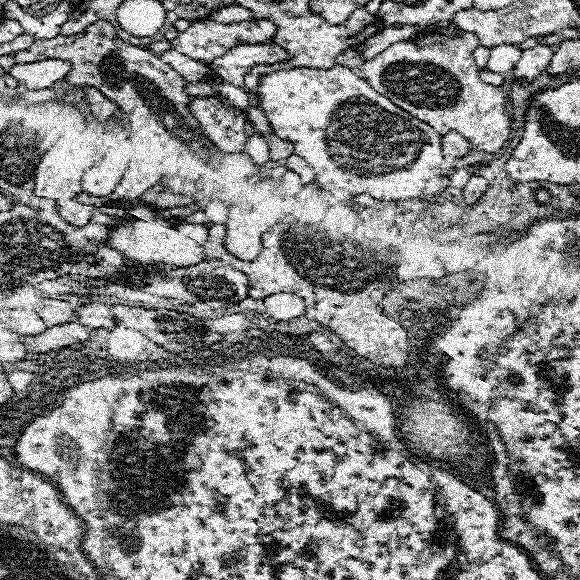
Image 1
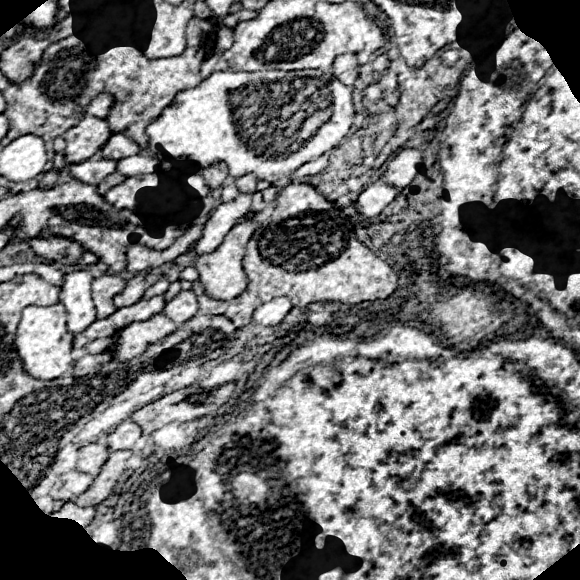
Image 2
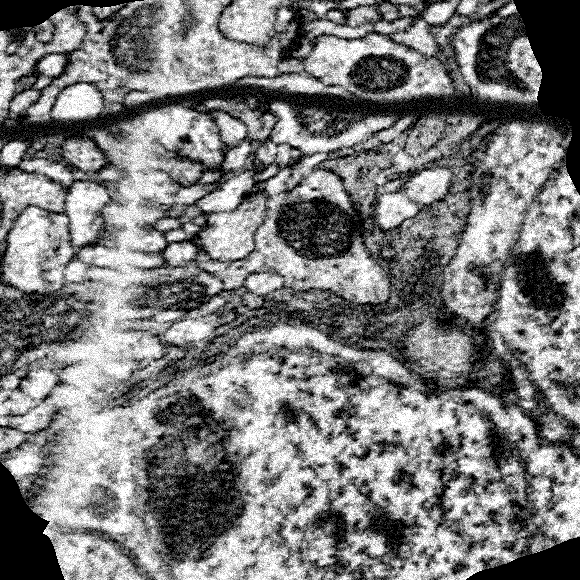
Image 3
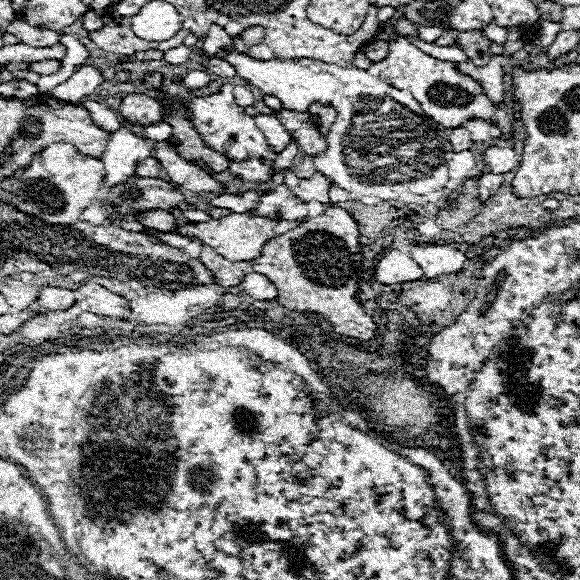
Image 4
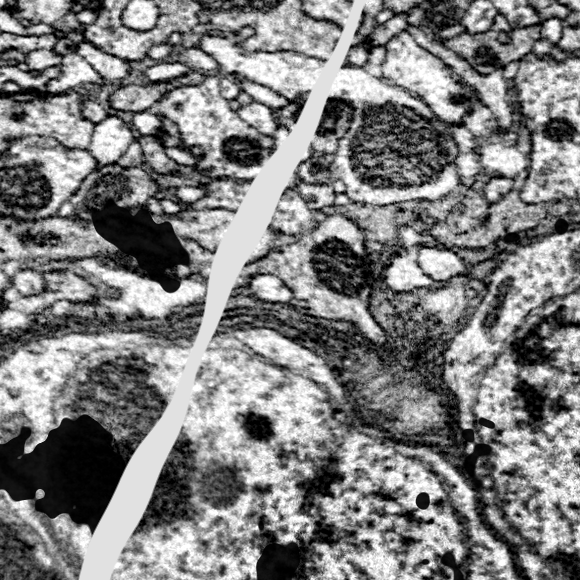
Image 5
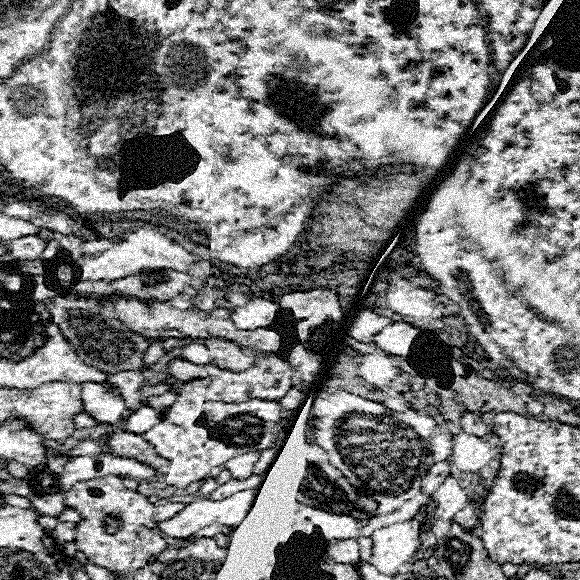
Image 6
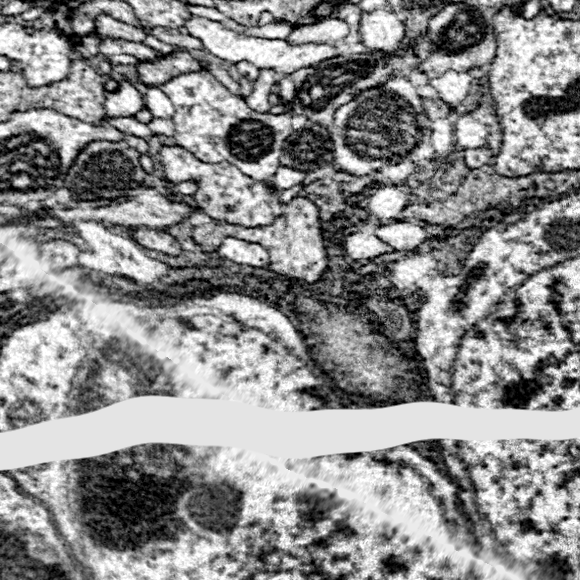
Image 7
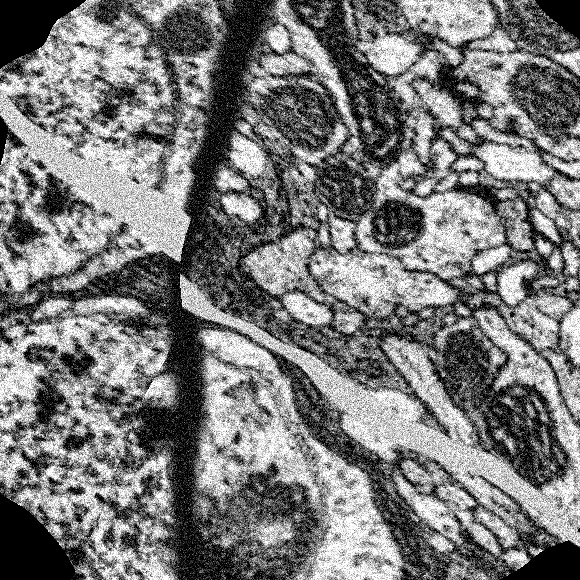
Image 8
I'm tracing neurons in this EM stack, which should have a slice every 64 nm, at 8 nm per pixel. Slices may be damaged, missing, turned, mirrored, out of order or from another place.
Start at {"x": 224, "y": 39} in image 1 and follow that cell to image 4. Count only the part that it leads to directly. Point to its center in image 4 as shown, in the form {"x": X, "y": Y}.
{"x": 217, "y": 41}

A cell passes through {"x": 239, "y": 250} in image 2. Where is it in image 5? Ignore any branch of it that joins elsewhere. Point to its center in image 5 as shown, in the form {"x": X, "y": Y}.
{"x": 214, "y": 228}

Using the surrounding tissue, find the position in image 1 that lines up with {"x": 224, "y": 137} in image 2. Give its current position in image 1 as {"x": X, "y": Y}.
{"x": 312, "y": 122}

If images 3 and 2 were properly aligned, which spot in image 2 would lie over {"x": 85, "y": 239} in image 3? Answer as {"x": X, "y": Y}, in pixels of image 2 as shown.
{"x": 85, "y": 318}

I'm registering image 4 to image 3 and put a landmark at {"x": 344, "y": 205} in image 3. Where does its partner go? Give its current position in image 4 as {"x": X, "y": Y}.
{"x": 360, "y": 248}

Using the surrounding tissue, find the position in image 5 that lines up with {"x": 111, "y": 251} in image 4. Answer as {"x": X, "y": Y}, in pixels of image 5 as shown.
{"x": 92, "y": 241}

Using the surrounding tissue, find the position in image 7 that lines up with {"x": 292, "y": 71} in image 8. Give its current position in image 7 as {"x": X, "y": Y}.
{"x": 417, "y": 102}

